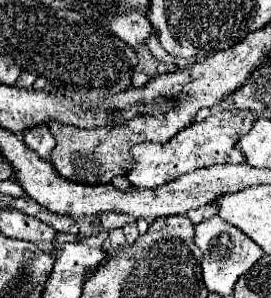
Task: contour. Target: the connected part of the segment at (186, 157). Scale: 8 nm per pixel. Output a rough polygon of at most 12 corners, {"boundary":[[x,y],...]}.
{"boundary":[[219,111],[167,143],[131,147],[131,185],[243,163],[255,115]]}

